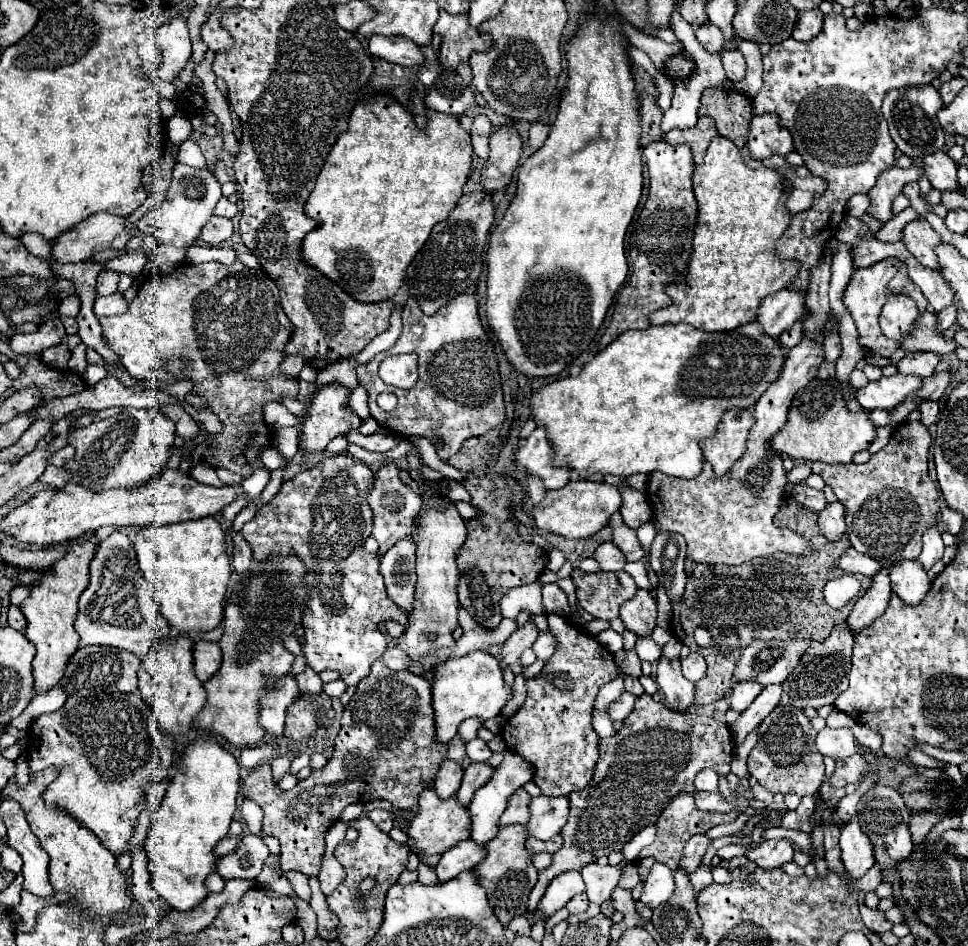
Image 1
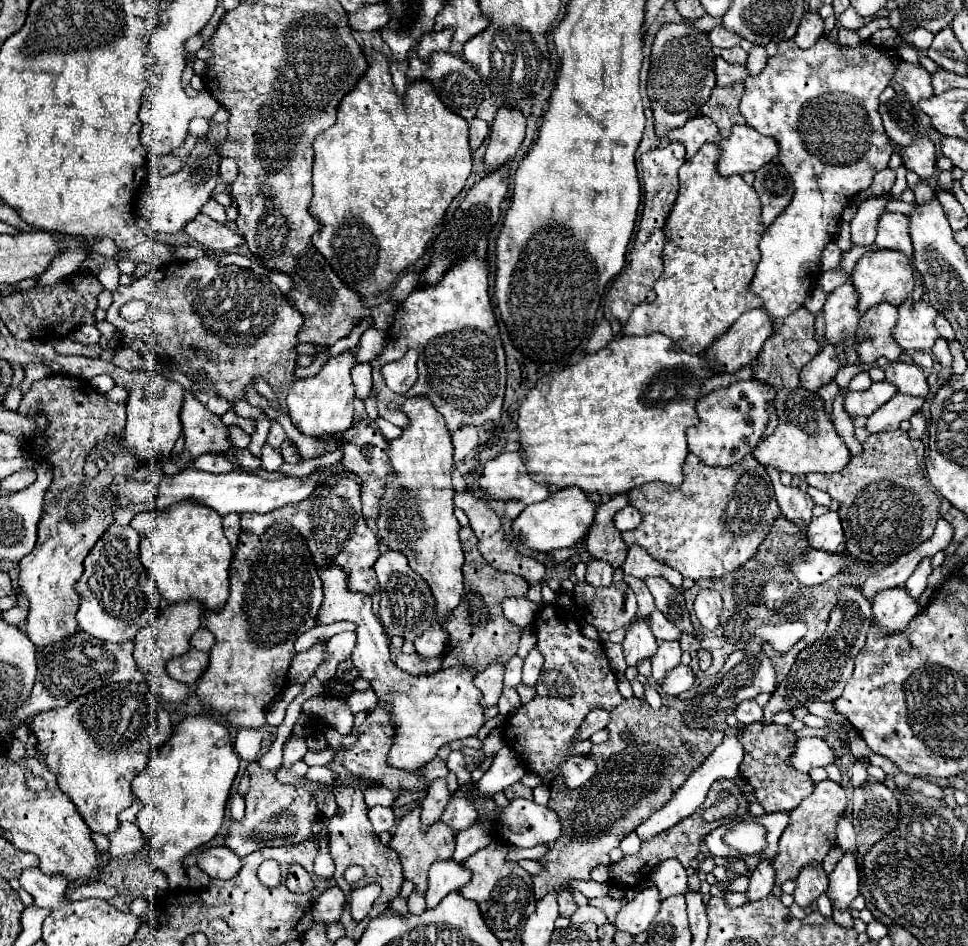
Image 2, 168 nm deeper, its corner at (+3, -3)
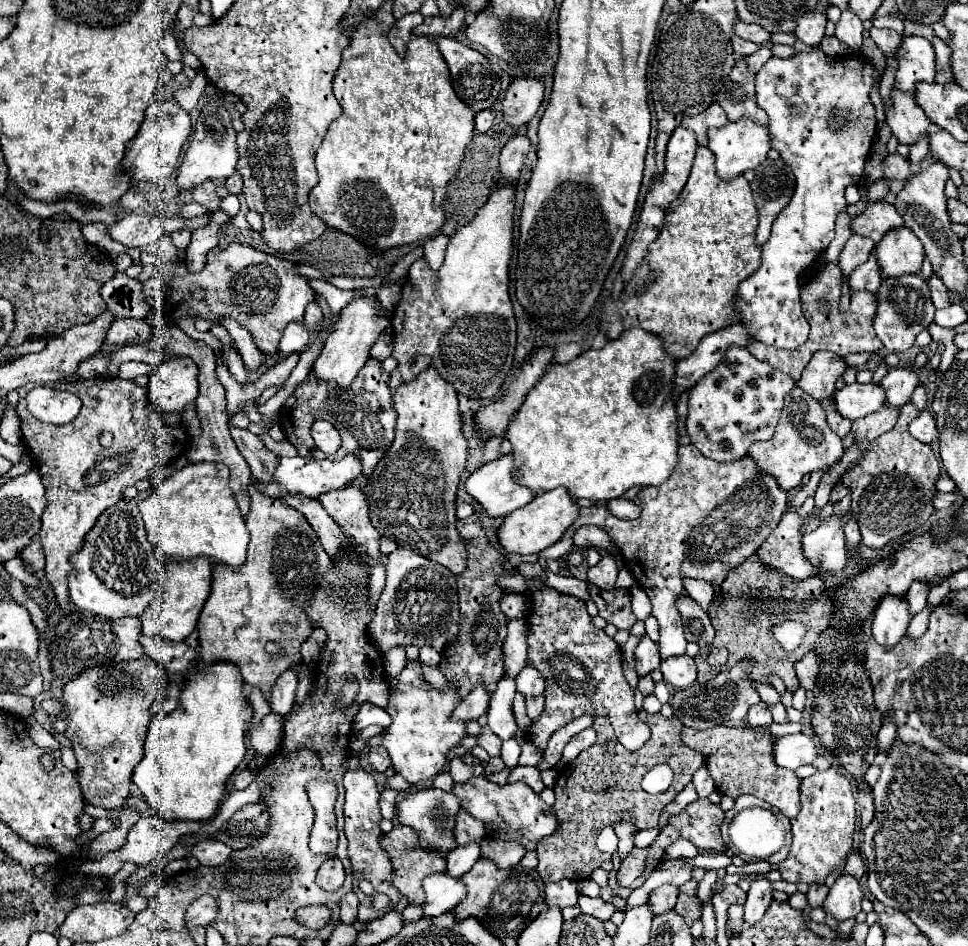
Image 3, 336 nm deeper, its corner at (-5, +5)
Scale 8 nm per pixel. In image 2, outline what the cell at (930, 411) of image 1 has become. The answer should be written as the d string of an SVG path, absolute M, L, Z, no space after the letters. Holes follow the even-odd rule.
M915 412L915 414L911 416L911 428L907 430L907 436L909 436L909 438L921 438L923 432L925 432L925 424L927 424L925 414L923 414L923 412Z

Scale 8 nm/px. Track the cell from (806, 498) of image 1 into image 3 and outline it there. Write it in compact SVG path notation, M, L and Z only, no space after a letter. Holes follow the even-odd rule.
M789 508L783 514L779 526L757 550L759 560L777 570L783 570L783 574L789 574L795 580L807 580L813 574L817 574L817 568L803 554L803 542L801 542L803 540L801 528L811 514L811 512L799 514L797 508Z

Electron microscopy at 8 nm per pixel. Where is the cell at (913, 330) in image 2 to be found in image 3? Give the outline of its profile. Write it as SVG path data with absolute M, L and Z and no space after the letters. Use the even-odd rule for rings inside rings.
M903 274L903 278L885 278L875 292L879 298L879 314L875 316L875 332L885 348L905 352L915 344L915 338L933 322L935 306L927 282L919 274Z

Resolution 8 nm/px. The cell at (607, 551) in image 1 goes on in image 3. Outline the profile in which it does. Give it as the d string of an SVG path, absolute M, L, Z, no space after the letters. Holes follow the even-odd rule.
M605 554L605 556L599 560L599 564L591 566L591 568L587 570L587 578L589 578L589 582L595 584L595 586L599 586L599 588L603 588L603 590L611 590L611 588L615 588L617 572L619 572L619 568L617 568L615 558L613 558L611 554Z

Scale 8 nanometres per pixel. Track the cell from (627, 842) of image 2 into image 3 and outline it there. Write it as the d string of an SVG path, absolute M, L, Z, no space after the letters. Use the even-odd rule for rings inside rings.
M690 782L676 798L665 806L664 812L670 817L679 814L688 804L698 799L695 788Z

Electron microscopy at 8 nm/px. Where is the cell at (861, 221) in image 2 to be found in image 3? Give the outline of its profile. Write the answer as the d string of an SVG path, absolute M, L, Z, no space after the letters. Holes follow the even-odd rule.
M853 234L853 236L847 240L847 244L845 244L843 252L841 252L841 258L839 258L839 268L841 268L841 272L843 272L845 276L849 276L859 264L867 262L867 258L871 256L873 248L875 248L875 242L873 242L871 238Z

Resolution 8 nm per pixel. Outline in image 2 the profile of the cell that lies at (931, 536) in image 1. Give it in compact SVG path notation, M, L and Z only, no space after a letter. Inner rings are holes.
M925 558L925 560L915 568L915 572L911 574L911 578L905 582L905 590L911 594L911 598L915 598L915 600L921 598L921 594L925 592L929 574L931 574L931 558L929 558L929 560Z

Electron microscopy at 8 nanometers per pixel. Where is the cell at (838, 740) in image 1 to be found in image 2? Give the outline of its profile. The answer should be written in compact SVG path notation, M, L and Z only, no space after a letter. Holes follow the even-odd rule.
M803 738L803 740L797 740L789 762L795 770L809 772L811 768L833 764L835 756L823 738Z

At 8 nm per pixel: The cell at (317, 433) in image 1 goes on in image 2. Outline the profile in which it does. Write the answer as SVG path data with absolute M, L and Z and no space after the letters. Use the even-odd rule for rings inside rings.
M347 350L339 356L329 356L325 366L311 376L311 378L299 378L291 384L289 394L287 394L287 410L289 416L299 432L305 436L321 436L321 434L333 434L333 432L343 432L351 428L353 424L353 400L355 400L355 390L351 382L351 368L357 364L355 350Z

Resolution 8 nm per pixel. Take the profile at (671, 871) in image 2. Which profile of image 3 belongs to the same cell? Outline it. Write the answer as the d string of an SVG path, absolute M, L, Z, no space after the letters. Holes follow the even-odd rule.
M663 884L655 892L651 892L649 902L651 902L655 914L663 914L663 912L671 910L675 906L675 902L677 902L677 894L679 894L677 884Z

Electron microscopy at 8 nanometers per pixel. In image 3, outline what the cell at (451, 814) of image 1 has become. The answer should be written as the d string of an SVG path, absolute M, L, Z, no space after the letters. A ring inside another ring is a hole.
M401 824L383 836L383 848L389 852L393 862L393 884L399 888L403 896L409 898L409 904L423 904L425 902L423 878L431 872L443 872L447 866L445 856L437 854L435 850L423 848L419 844L419 838L415 836L415 830L411 830L411 826L401 826Z

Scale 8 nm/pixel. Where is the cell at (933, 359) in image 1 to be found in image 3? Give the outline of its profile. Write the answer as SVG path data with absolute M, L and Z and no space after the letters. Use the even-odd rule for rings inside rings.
M909 364L891 368L881 380L881 386L885 386L887 390L887 406L903 406L909 402L913 390L919 386L919 372Z

